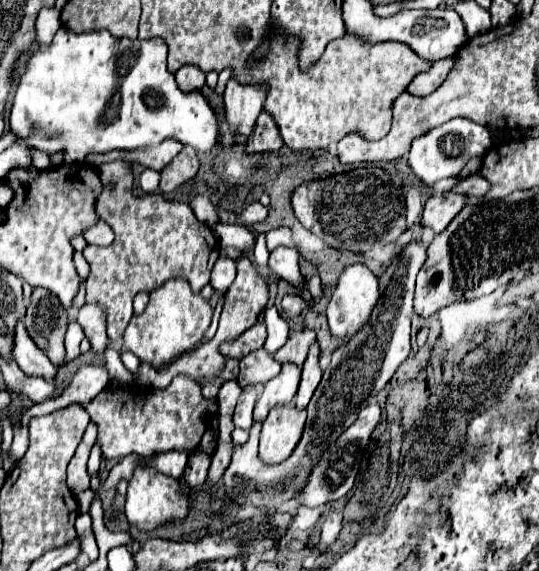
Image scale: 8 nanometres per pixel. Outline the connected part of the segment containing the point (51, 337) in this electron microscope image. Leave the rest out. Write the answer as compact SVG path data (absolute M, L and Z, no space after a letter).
M41 287L33 291L23 323L37 347L41 347L55 365L63 363L63 335L69 325L69 315L51 291Z

